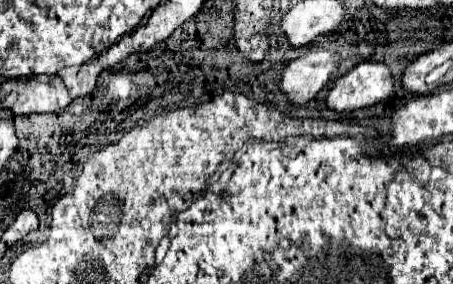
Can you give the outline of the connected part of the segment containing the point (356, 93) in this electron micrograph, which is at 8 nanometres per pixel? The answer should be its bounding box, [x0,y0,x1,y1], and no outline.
[325,61,393,113]

